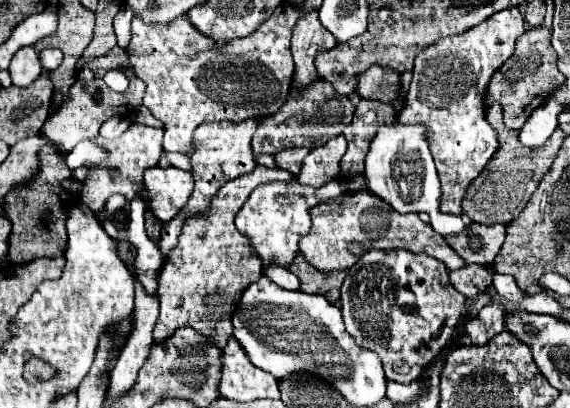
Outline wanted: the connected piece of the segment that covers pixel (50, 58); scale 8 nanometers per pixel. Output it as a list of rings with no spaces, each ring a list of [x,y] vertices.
[[[44,49],[44,51],[40,51],[40,61],[42,61],[42,67],[46,71],[54,71],[62,63],[62,57],[64,55],[58,49]]]

